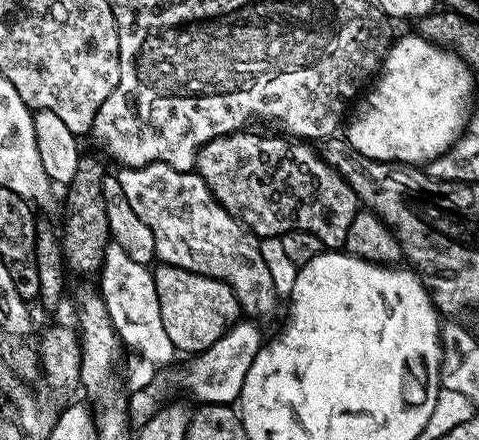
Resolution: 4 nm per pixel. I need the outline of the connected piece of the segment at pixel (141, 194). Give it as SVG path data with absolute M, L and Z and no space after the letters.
M152 163L146 167L126 167L118 170L116 177L119 185L123 185L127 201L131 201L131 209L135 209L147 229L151 229L155 237L157 259L164 266L187 269L191 273L199 273L212 279L222 279L224 283L231 285L242 312L254 320L262 321L261 319L276 313L279 296L275 281L271 279L271 269L267 269L267 261L263 261L258 236L213 198L211 189L196 170L180 171L171 169L165 163Z

